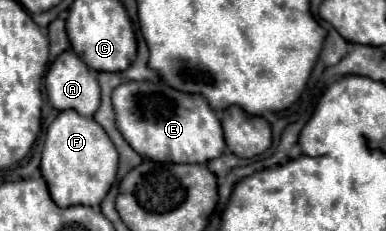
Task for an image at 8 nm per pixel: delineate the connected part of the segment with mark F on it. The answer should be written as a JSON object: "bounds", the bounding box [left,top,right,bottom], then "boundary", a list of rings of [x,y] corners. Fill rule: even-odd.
{"bounds":[41,110,117,208],"boundary":[[[75,110],[59,112],[47,128],[45,148],[41,154],[41,176],[47,182],[53,202],[61,208],[85,204],[99,206],[117,176],[117,150],[105,130],[93,120],[83,118]]]}

